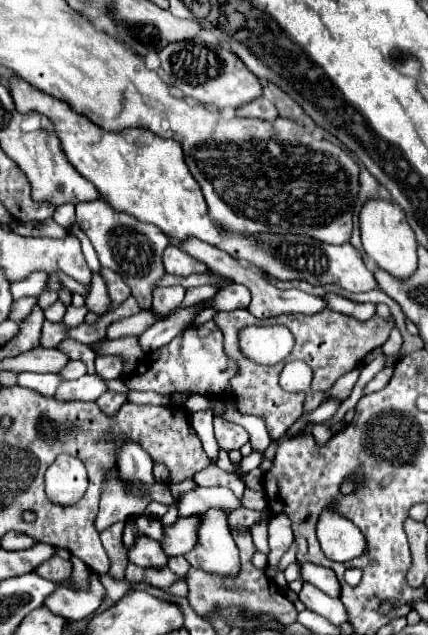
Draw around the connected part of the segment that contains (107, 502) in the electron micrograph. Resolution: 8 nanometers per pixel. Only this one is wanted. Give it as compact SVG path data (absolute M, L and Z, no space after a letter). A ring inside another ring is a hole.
M112 469L108 473L108 481L104 483L102 489L102 499L100 499L100 511L94 521L94 527L98 531L104 531L106 527L114 525L118 519L134 519L144 513L146 505L150 501L160 501L166 503L169 510L165 515L163 526L171 526L178 519L178 511L174 507L174 497L166 485L156 483L150 491L138 491L138 487L128 489L120 479L118 479L118 469Z

